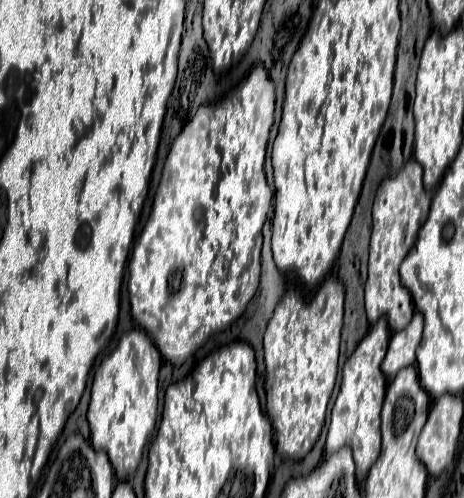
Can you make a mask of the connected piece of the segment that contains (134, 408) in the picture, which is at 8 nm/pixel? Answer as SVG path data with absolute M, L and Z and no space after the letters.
M133 329L119 339L117 349L101 361L95 371L89 401L89 429L91 445L95 451L105 451L115 477L119 481L131 479L149 435L157 421L157 377L161 367L161 355L149 335L141 329Z

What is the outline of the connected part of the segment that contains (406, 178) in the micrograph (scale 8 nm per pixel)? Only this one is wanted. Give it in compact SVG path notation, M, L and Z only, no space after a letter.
M407 161L393 177L381 181L373 201L373 233L369 249L369 277L365 285L365 313L369 325L375 325L379 317L387 317L391 331L401 331L413 317L411 293L399 281L399 265L407 251L413 247L419 227L425 223L431 195L423 187L423 169L417 161Z

